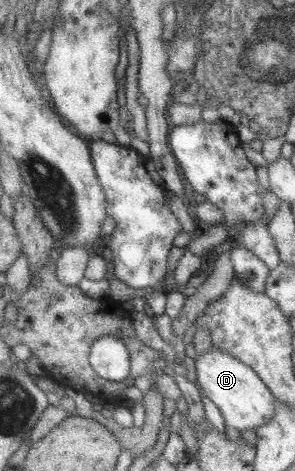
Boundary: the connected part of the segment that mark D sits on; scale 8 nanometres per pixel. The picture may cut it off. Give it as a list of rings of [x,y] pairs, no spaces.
[[[209,349],[195,357],[196,383],[204,396],[219,409],[226,428],[235,428],[239,432],[250,429],[255,432],[257,426],[264,425],[273,417],[275,401],[265,383],[249,366],[237,361],[221,349]]]

